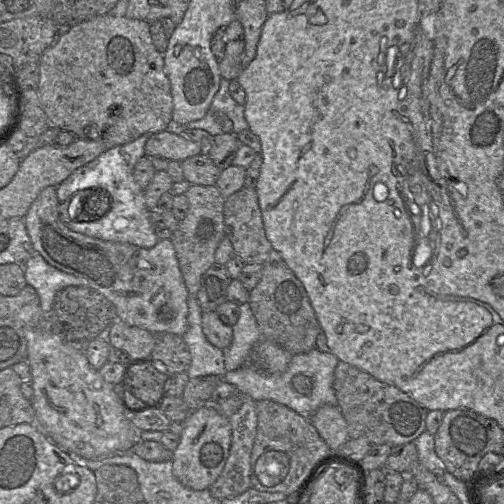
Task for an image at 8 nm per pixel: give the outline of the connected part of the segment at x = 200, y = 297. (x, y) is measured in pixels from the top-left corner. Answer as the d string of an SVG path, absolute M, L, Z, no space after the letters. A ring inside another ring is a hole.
M216 262L202 275L195 298L203 312L216 311L220 304L228 301L227 288L230 281L225 266Z

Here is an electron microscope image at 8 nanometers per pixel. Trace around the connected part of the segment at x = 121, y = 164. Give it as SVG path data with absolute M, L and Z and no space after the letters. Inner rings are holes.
M144 134L136 140L107 149L96 159L75 170L66 180L57 186L59 203L68 199L74 193L79 196L100 195L94 198L92 216L103 211L93 222L64 223L68 229L89 237L104 241L126 243L140 248L152 248L159 239L155 234L155 227L149 219L149 209L144 201L144 190L136 183L133 176L134 166L145 155L145 144L152 134Z

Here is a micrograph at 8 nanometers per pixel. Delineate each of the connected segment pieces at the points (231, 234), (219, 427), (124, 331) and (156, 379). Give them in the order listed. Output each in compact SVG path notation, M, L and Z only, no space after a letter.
M242 187L225 199L224 208L225 236L230 240L234 255L244 263L265 264L272 245L266 237L256 189Z
M213 404L193 410L185 420L180 442L172 454L172 472L175 478L192 490L205 490L222 473L229 456L232 429L229 417L221 415Z
M116 321L109 327L109 344L125 352L129 360L148 357L153 351L154 334L145 329Z
M151 364L131 366L124 389L146 404L157 404L165 395L164 387L169 375Z

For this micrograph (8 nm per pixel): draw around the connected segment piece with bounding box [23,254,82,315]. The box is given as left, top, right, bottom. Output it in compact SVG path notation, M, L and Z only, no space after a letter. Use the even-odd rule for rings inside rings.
M34 254L23 267L27 285L36 290L46 315L51 313L55 295L60 289L82 286L81 279L54 268L39 254Z

